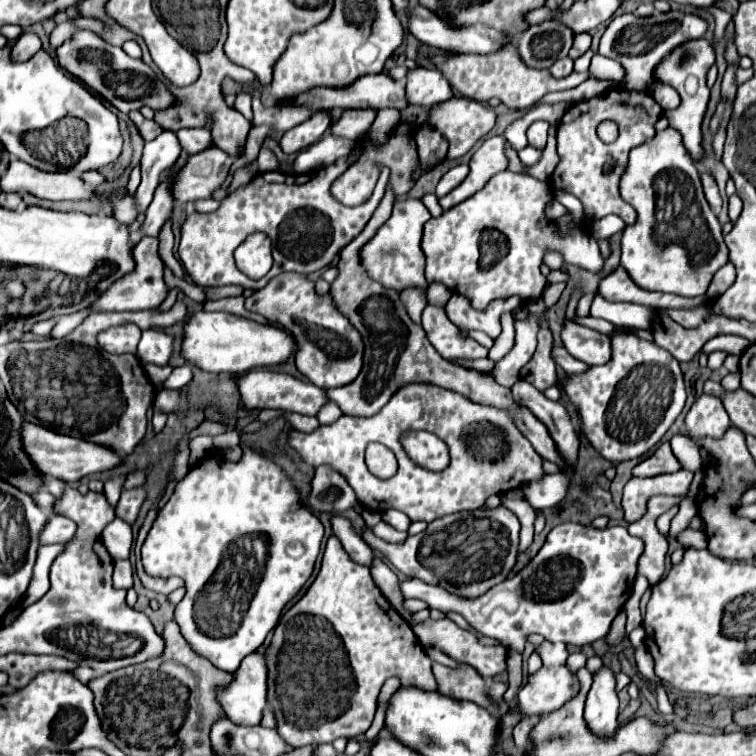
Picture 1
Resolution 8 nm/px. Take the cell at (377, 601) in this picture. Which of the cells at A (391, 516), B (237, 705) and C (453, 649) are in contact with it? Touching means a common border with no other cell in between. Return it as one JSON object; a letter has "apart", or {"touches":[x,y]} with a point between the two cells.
{"A":"apart","B":{"touches":[267,678]},"C":{"touches":[417,638]}}

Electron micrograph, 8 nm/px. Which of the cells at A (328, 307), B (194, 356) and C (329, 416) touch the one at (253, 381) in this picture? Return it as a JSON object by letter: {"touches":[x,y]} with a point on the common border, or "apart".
{"A":{"touches":[316,385]},"B":{"touches":[250,369]},"C":{"touches":[321,408]}}

